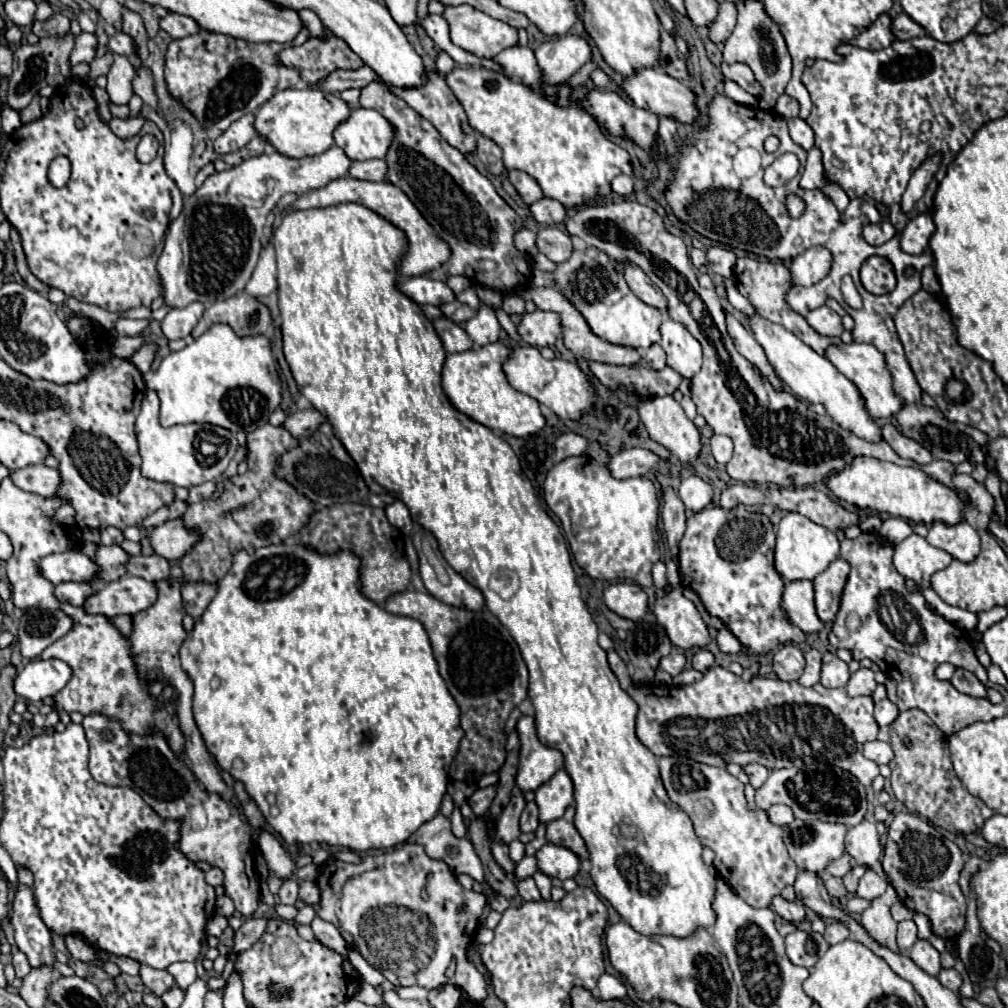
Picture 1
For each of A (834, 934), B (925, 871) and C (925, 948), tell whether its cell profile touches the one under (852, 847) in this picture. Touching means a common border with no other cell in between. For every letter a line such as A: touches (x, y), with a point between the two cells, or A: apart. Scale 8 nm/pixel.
A: apart
B: touches (884, 869)
C: apart

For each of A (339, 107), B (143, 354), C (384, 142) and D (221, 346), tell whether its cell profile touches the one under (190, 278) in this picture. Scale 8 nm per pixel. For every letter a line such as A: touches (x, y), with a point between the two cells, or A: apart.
A: touches (303, 157)
B: apart
C: touches (343, 151)
D: apart

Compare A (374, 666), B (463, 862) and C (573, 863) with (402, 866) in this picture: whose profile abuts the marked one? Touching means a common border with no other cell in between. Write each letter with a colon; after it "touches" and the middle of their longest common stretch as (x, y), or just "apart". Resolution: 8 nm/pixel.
A: touches (390, 848)
B: touches (433, 858)
C: apart

